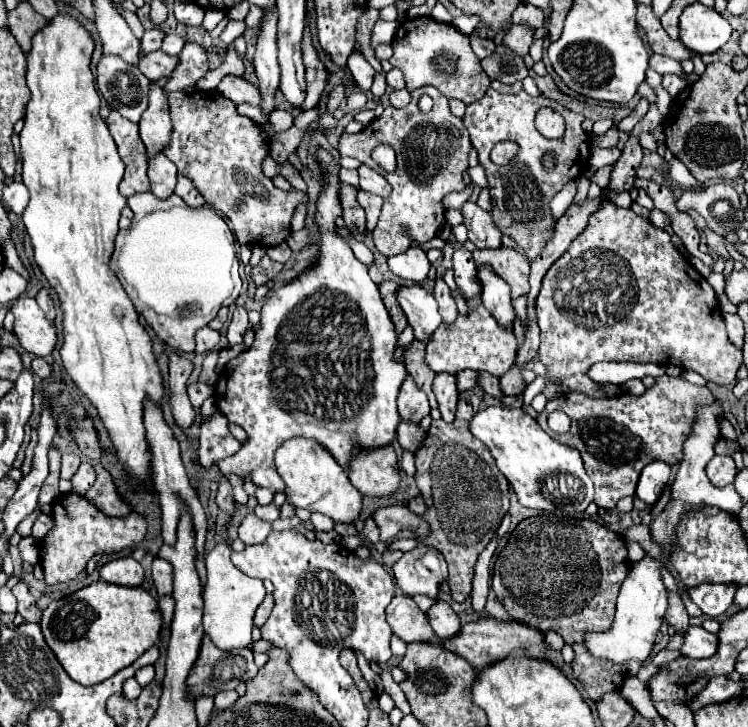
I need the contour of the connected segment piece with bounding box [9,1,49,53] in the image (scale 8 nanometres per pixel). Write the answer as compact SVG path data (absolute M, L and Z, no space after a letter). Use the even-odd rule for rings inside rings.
M27 1L19 3L17 9L9 11L9 31L13 33L13 37L17 39L17 43L21 45L21 49L25 53L29 53L31 49L31 39L37 31L41 31L49 21L45 17L41 17Z

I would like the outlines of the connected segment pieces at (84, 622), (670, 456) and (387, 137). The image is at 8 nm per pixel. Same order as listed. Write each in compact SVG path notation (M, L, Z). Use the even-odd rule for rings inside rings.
M97 581L73 591L61 601L51 601L43 609L39 625L47 645L69 677L89 687L109 679L123 667L129 667L153 647L161 631L161 611L157 601L143 587L117 587Z
M661 375L655 377L655 385L651 385L643 395L631 395L627 391L623 391L621 395L613 397L613 399L591 399L591 397L583 397L579 393L567 393L561 395L553 401L547 401L547 407L537 413L535 421L541 425L543 431L547 431L553 439L557 439L559 443L565 443L569 447L575 447L581 453L581 459L585 463L585 471L591 477L593 485L595 485L595 503L601 509L615 509L617 501L633 495L635 487L637 487L637 479L641 469L651 463L653 459L663 459L669 465L677 465L683 459L683 441L689 435L691 427L693 427L693 419L695 419L695 405L711 405L713 401L713 393L707 387L699 387L693 385L689 381L685 381L681 375L679 377L669 377L669 375ZM553 411L563 411L565 415L569 415L571 419L571 429L569 433L553 433L547 425L547 417Z
M431 85L421 87L411 93L411 103L405 109L393 109L385 107L383 115L375 119L371 125L367 125L357 135L343 133L339 139L339 155L355 157L361 163L373 167L374 170L385 175L387 181L393 187L393 193L385 199L383 211L379 217L377 227L373 229L373 241L375 247L383 255L399 255L409 249L411 239L417 239L419 243L427 243L443 229L445 223L445 209L441 205L441 199L451 191L463 191L463 171L467 169L467 153L469 153L469 135L465 131L465 125L461 119L457 119L449 111L447 97L433 89ZM429 95L433 99L433 109L429 115L425 115L419 109L419 97ZM377 145L391 145L397 155L397 169L394 173L387 173L371 159L371 151ZM401 227L409 227L409 235L401 231Z

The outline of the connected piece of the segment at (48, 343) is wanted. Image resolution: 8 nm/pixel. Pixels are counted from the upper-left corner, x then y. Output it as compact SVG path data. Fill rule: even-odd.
M19 297L13 301L11 311L15 315L13 333L19 339L19 345L31 355L49 355L57 343L55 325L47 321L37 301L33 297Z

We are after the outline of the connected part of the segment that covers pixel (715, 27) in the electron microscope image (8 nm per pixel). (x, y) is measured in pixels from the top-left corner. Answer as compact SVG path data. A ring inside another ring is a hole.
M693 3L683 9L679 17L681 41L695 53L715 53L731 37L731 25L713 9Z

